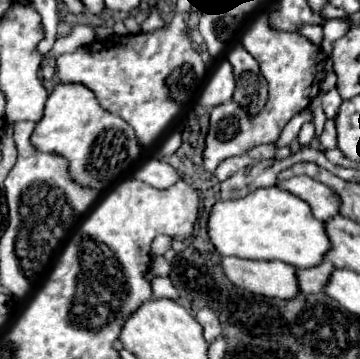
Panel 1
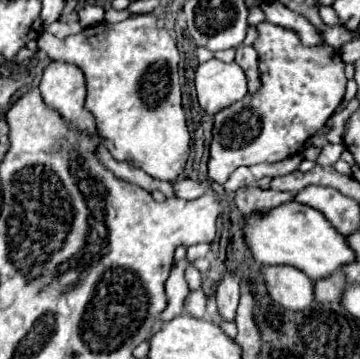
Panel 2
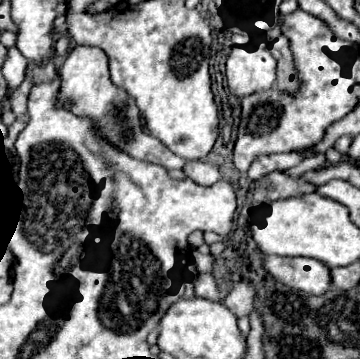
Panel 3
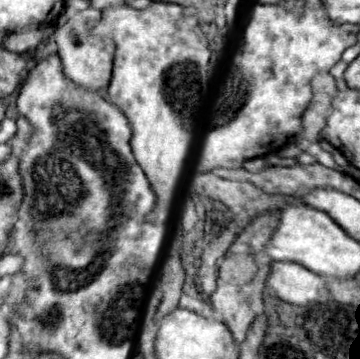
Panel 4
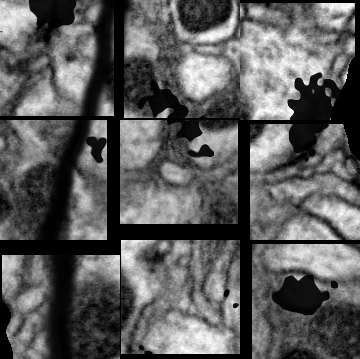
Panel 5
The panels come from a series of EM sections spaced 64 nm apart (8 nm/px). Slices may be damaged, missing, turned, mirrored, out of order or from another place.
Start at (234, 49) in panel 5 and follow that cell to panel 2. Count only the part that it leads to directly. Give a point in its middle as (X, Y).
(247, 57)

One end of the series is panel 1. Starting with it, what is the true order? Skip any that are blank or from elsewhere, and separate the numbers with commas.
1, 3, 2, 5, 4

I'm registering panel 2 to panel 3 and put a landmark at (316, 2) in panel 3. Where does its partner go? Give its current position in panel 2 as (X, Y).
(286, 15)

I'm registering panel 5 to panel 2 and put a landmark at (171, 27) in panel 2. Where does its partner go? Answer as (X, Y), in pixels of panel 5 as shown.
(154, 20)

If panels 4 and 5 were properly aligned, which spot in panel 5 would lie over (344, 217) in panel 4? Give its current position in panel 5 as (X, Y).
(344, 226)

